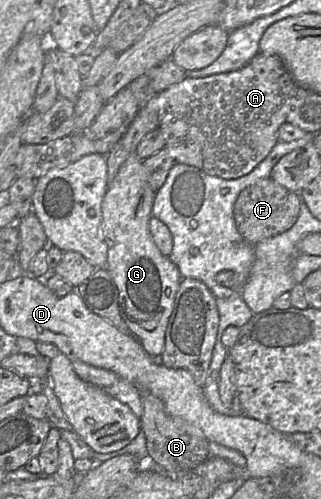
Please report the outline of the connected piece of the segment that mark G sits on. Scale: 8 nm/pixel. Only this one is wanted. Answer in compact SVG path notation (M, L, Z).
M133 153L121 165L101 205L101 234L106 242L108 255L106 269L118 289L120 315L128 328L128 333L141 343L145 352L151 357L159 356L163 352L166 327L180 281L183 279L178 267L168 257L161 254L150 234L149 220L152 217L155 194L156 192L148 182L143 160Z

